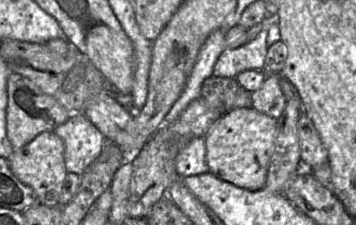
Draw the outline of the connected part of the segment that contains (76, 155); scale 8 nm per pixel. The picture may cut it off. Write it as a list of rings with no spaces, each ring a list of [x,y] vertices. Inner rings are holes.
[[[76,113],[53,130],[64,142],[67,172],[79,176],[99,156],[105,137],[83,113]]]

